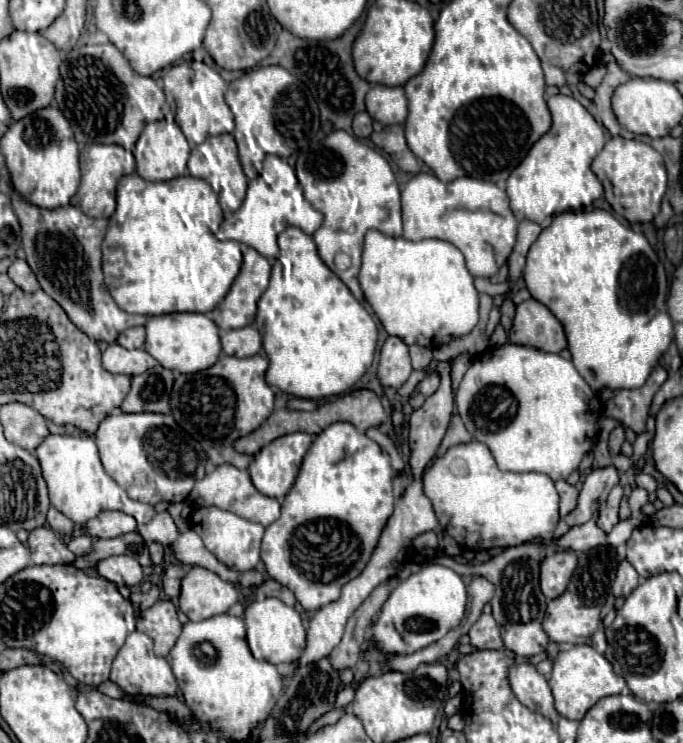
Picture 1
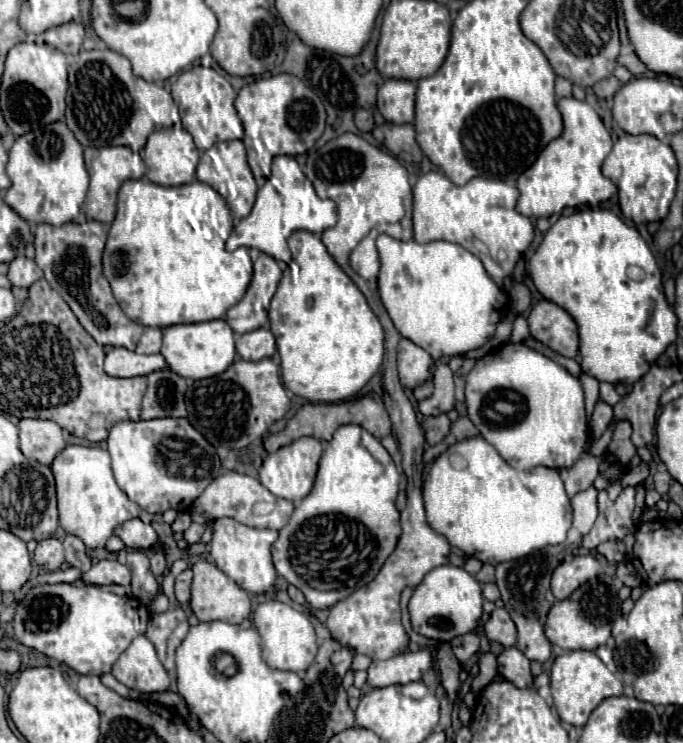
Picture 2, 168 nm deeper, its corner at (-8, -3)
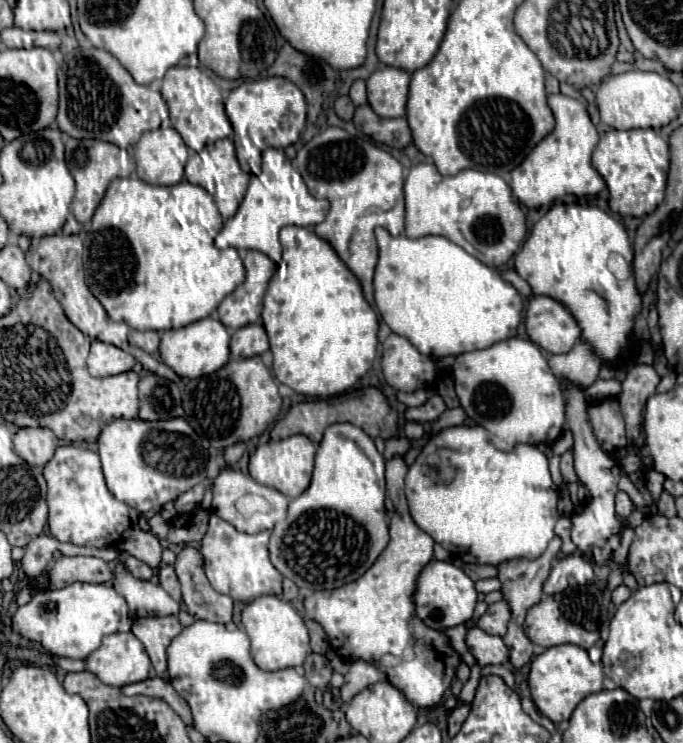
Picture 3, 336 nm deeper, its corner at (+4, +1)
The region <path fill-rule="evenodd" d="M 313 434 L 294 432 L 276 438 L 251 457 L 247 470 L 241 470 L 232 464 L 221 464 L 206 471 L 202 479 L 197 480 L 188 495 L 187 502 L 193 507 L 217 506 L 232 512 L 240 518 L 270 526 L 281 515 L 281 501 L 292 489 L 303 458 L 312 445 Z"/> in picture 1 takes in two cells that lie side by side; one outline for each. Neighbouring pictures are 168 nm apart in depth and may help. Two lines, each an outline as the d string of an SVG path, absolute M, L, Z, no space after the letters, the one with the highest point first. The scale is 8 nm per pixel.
M306 432L285 434L280 436L280 438L274 439L273 442L264 446L260 452L251 457L250 464L247 466L247 472L249 472L252 484L256 490L260 491L264 496L283 501L286 493L292 489L292 485L296 481L303 458L310 445L312 445L313 437L313 434Z
M232 464L212 466L211 470L214 472L210 474L210 471L206 471L202 479L197 480L188 495L187 502L193 507L217 506L217 508L232 512L240 518L245 518L265 527L270 526L272 522L280 518L281 501L264 496L256 490L247 470L241 470Z

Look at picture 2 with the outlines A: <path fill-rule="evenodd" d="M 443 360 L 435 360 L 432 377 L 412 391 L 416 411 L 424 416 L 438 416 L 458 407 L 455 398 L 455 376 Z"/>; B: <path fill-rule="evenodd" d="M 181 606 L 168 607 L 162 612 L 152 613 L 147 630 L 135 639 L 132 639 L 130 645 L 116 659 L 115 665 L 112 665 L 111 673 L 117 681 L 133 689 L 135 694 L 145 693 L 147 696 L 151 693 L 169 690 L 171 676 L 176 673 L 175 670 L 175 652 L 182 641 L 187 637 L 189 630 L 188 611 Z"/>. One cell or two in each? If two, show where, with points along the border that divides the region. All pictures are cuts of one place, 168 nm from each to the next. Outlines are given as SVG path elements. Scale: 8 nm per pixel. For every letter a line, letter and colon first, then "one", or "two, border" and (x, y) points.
A: two, border (432, 377), (431, 394), (416, 403)
B: two, border (144, 633), (153, 645), (161, 665), (170, 676)

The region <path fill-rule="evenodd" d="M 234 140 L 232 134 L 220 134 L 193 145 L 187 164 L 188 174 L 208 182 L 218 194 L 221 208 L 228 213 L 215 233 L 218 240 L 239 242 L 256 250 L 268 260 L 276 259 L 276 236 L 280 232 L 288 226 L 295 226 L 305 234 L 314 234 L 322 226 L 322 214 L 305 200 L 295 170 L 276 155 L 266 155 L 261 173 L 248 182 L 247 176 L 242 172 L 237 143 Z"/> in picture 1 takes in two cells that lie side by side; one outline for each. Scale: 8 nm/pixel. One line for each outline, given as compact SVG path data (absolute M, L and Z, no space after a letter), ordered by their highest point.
M220 134L206 138L201 144L191 147L188 159L188 174L196 178L202 178L218 194L219 204L225 213L231 214L240 209L247 192L247 176L242 172L238 149L232 134Z
M266 155L263 161L263 169L257 178L247 183L246 196L239 210L224 216L222 225L216 238L220 241L235 241L246 245L264 258L276 259L276 236L288 226L295 226L311 235L322 226L323 217L319 210L305 200L302 187L296 178L295 170L292 170L286 162L282 162L276 155Z

